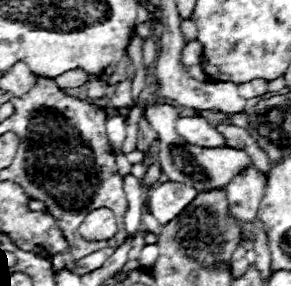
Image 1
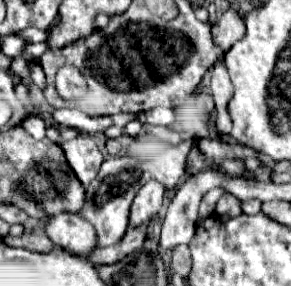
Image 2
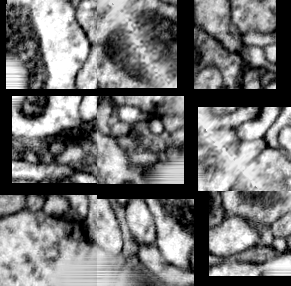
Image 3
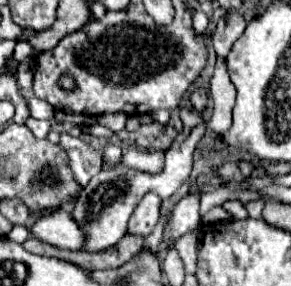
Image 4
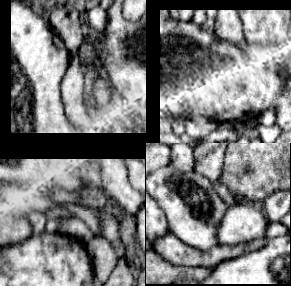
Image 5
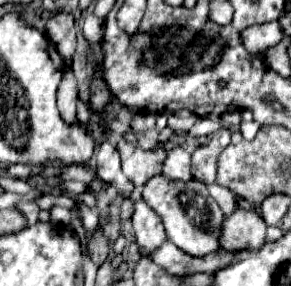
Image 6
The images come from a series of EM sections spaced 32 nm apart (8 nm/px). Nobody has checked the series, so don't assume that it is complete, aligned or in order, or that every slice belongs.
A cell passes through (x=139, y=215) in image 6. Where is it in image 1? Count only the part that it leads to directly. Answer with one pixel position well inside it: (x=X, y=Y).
(x=196, y=130)

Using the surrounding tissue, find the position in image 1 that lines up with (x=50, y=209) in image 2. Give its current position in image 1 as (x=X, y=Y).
(x=226, y=225)

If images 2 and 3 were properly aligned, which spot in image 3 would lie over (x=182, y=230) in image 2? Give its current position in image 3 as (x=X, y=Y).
(x=101, y=237)

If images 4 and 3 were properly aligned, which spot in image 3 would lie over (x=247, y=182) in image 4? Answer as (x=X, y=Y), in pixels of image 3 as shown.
(x=56, y=165)

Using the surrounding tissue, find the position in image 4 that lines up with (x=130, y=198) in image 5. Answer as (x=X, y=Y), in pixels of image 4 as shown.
(x=165, y=186)

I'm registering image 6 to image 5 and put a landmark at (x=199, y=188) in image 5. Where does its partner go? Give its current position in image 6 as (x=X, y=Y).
(x=195, y=193)

